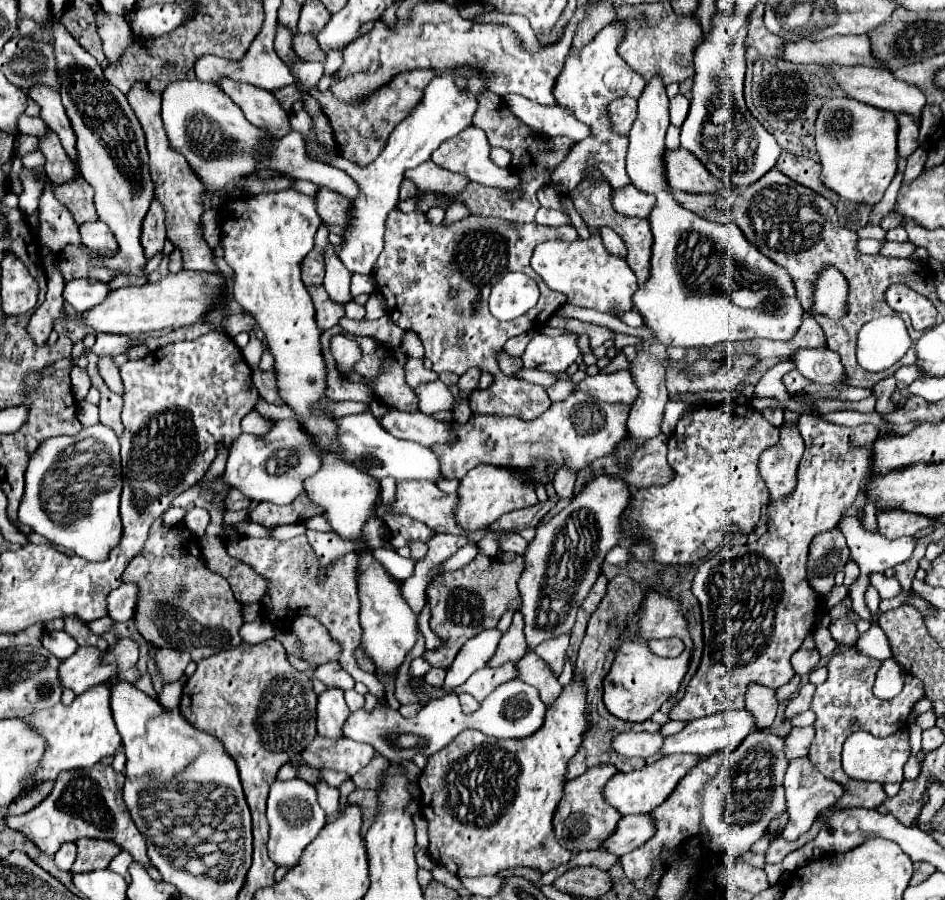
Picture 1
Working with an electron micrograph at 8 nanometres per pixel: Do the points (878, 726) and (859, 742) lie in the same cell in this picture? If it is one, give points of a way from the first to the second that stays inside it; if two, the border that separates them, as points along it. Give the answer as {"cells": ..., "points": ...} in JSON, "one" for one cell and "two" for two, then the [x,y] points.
{"cells":"two","points":[[866,781],[855,780],[843,770],[841,756],[846,739],[852,733],[861,730],[870,732],[874,737],[887,737],[906,727]]}

